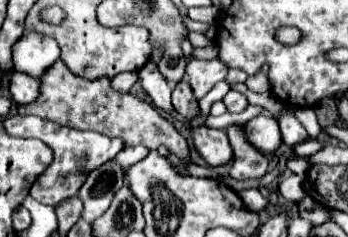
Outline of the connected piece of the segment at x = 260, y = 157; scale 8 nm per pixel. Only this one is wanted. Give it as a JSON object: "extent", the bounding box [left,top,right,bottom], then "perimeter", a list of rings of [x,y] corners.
{"extent":[228,126,268,180],"perimeter":[[[228,126],[228,138],[234,150],[234,164],[230,168],[230,176],[234,180],[262,178],[268,172],[268,158],[248,142],[244,126]]]}

